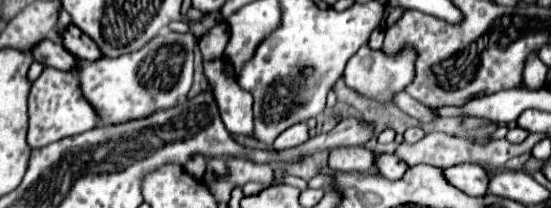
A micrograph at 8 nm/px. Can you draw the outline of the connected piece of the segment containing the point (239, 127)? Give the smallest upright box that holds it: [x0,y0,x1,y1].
[203,59,253,137]

